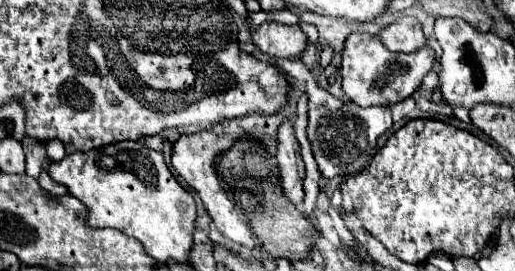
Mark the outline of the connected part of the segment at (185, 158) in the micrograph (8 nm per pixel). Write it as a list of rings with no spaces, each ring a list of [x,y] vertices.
[[[235,119],[228,121],[227,125],[229,126],[226,127],[226,133],[221,136],[214,135],[212,131],[182,133],[172,145],[172,167],[186,181],[186,185],[192,191],[198,193],[198,197],[202,199],[208,215],[214,219],[216,227],[220,229],[220,233],[224,237],[228,237],[230,241],[236,241],[240,245],[246,245],[246,247],[256,247],[256,241],[252,239],[252,231],[248,227],[246,215],[234,205],[234,201],[230,201],[230,195],[226,193],[226,189],[222,187],[222,183],[220,183],[218,175],[216,175],[216,159],[218,159],[218,155],[228,150],[236,140],[250,137],[248,133],[235,124]]]

